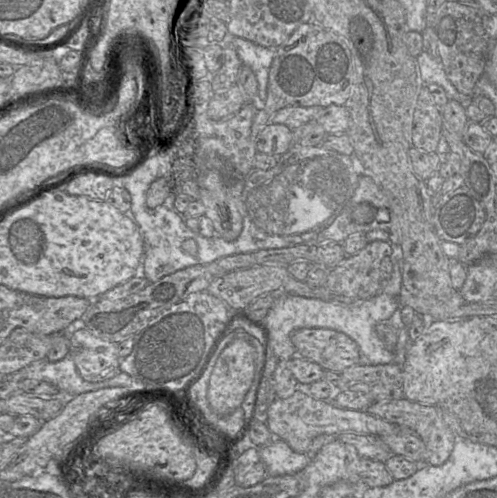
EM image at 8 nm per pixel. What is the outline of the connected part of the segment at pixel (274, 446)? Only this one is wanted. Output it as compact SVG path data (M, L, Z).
M274 438L270 444L258 448L268 477L295 474L310 462L306 454L293 451L285 441L279 438Z

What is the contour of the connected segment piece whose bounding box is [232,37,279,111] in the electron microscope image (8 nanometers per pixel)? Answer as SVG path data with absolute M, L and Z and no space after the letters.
M232 37L232 46L242 64L250 67L256 76L258 93L253 104L258 111L266 100L269 70L279 47L264 47L241 37Z

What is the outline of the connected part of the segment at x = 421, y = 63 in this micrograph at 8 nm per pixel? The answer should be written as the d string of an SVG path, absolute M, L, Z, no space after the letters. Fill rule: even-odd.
M423 51L416 57L416 62L422 83L437 84L441 86L445 90L449 99L462 103L466 108L468 105L468 98L471 97L466 97L457 91L447 78L439 58L433 58L426 51Z

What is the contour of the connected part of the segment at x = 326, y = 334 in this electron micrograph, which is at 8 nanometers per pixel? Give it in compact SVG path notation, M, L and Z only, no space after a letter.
M301 328L291 335L297 355L341 373L360 362L357 343L348 335L328 328Z

